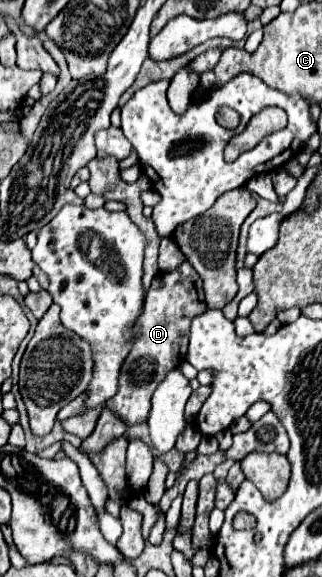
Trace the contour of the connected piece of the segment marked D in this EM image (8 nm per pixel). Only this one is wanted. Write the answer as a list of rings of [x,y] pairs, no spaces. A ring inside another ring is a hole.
[[[188,262],[172,272],[162,272],[154,276],[152,288],[146,294],[144,310],[134,328],[136,338],[132,342],[130,354],[126,356],[126,362],[122,364],[118,394],[114,394],[110,402],[106,402],[106,408],[114,410],[114,414],[118,414],[118,418],[126,422],[126,426],[146,422],[150,412],[150,400],[154,390],[158,388],[158,382],[162,382],[162,378],[166,378],[166,374],[178,368],[178,364],[182,364],[182,360],[186,358],[190,320],[204,310],[206,302],[202,280]]]

